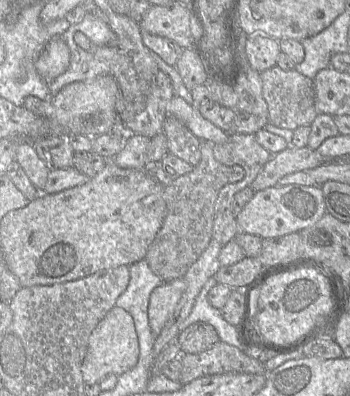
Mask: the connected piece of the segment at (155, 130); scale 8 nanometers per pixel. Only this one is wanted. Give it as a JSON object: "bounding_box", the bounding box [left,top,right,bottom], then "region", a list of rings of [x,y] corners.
{"bounding_box":[118,70,175,139],"region":[[[159,70],[156,75],[156,86],[151,86],[145,96],[145,108],[132,118],[123,120],[118,115],[118,133],[125,135],[142,135],[152,139],[163,132],[167,115],[167,105],[175,96],[172,82],[167,74]]]}

